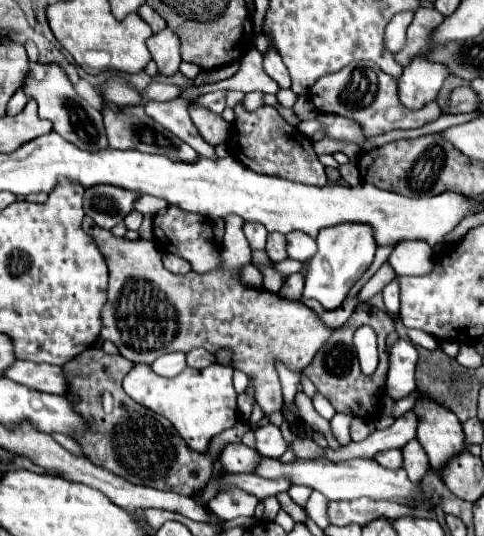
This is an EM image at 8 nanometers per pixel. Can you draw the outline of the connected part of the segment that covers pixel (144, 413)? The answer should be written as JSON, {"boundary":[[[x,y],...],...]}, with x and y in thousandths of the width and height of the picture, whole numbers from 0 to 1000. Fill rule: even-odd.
{"boundary":[[[178,651],[169,662],[128,685],[140,715],[136,744],[145,744],[161,774],[186,789],[186,812],[169,812],[169,819],[153,823],[169,834],[178,856],[277,905],[401,927],[405,916],[417,916],[421,901],[434,894],[438,856],[446,853],[442,830],[434,830],[430,849],[401,845],[384,834],[380,819],[368,812],[368,804],[360,804],[343,778],[293,759],[289,752],[277,752],[277,744],[269,744],[252,726],[252,707],[269,685],[277,685],[273,674],[256,670],[252,662],[223,662],[211,651]],[[211,729],[223,729],[236,744],[236,763],[227,771],[219,771],[211,759]]]}

